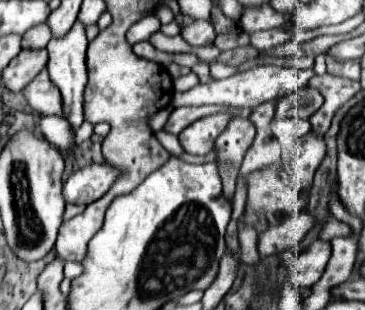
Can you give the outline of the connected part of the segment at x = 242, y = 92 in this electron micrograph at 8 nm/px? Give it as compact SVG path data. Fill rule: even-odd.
M255 67L255 69L241 71L229 79L199 83L185 93L175 93L171 103L173 103L173 107L181 107L181 105L229 105L229 107L239 107L239 109L243 109L243 107L255 109L257 105L261 105L265 101L271 101L275 97L283 97L287 93L297 91L299 87L307 85L311 77L313 77L313 71L297 71L291 67Z

